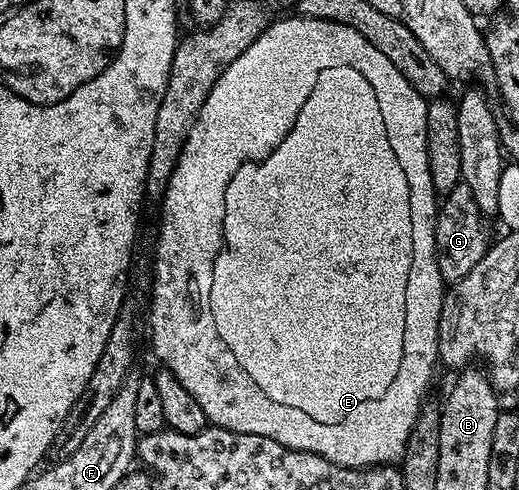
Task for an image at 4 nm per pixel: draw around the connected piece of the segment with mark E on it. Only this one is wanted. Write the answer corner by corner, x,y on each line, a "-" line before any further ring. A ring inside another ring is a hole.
293,16
294,18
282,18
279,22
271,21
262,35
216,80
212,92
208,92
208,100
200,108
188,136
184,140
184,148
178,157
176,168
166,185
166,192
160,199
162,205
162,219
158,222
158,243
154,246
154,291
150,294
150,342
154,345
154,354
163,362
165,369
176,380
180,382
200,404
204,410
204,416
211,427
220,430
231,430
237,434
251,434
252,436
264,436
268,440
276,440
276,444
286,446
289,450
303,450
318,454
322,458
327,458
332,464
337,466
348,466
351,470
361,470
363,468
373,468
394,464
401,459
405,450
406,441
413,428
414,421
418,418
423,409
422,397
426,394
426,389
430,386
430,373
436,367
438,357
438,321
440,320
440,308
442,307
442,295
444,293
444,283
440,272
434,274
434,267
430,266
430,248
434,245
434,226
406,226
406,194
436,194
430,173
428,172
428,152
426,151
426,107
427,99
419,94
409,80
400,76
396,68
383,56
356,28
348,28
344,24
329,22
323,18
304,18
-
302,114
306,117
306,134
314,141
314,150
307,154
270,154
294,129
298,126
-
246,170
259,170
255,178
245,178

